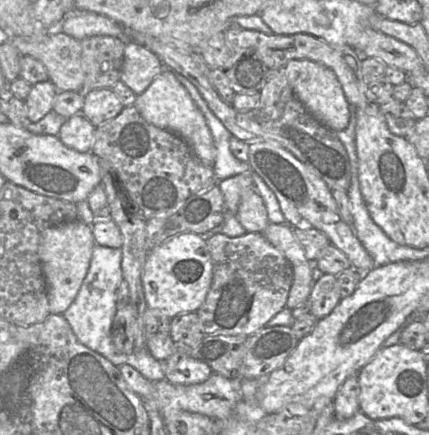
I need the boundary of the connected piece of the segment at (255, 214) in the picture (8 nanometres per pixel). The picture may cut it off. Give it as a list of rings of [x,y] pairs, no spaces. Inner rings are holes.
[[[255,186],[254,189],[242,194],[236,219],[247,233],[262,234],[267,227],[269,223],[267,209]]]

